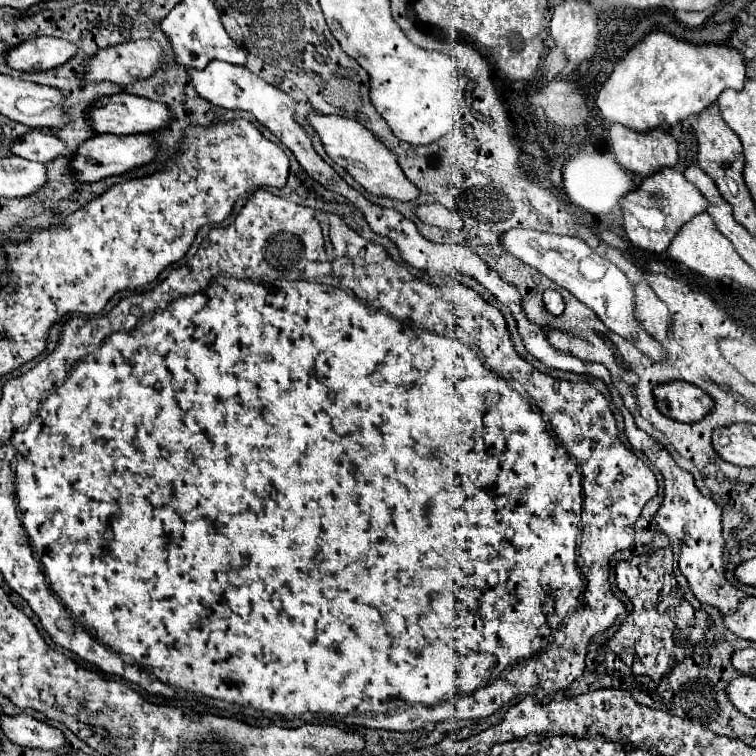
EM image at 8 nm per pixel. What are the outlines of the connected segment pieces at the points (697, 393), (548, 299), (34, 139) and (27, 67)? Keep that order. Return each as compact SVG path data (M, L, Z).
M671 381L671 383L659 385L655 387L653 395L659 411L679 423L701 421L715 407L715 401L709 399L705 391L685 381Z
M547 289L543 293L543 303L545 303L545 307L547 307L549 313L553 313L553 315L561 315L563 313L563 307L565 307L563 305L563 297L557 291Z
M31 131L21 141L17 141L11 151L29 161L49 163L57 157L63 157L65 149L67 149L67 145L59 137L47 135L41 131Z
M35 37L7 53L7 65L17 71L49 71L77 55L77 45L59 37Z

